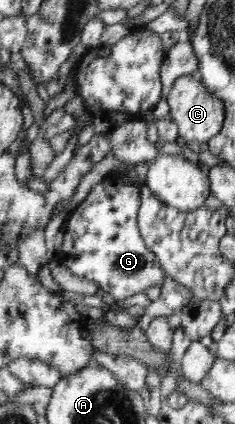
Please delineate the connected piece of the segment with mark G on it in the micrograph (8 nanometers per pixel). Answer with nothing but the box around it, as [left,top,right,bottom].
[57,181,168,303]

